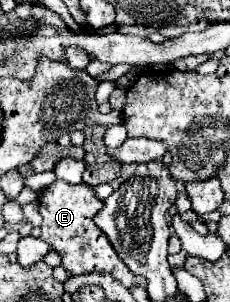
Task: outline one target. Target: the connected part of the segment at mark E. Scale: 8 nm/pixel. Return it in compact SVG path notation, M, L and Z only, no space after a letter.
M56 180L52 186L48 186L40 196L40 214L44 218L40 230L40 238L48 242L62 258L62 268L70 274L110 274L116 278L122 286L146 286L146 280L142 276L136 276L128 270L128 266L120 260L108 238L98 230L98 226L92 222L96 210L102 208L102 202L94 196L92 188L88 184L68 184L62 180Z

